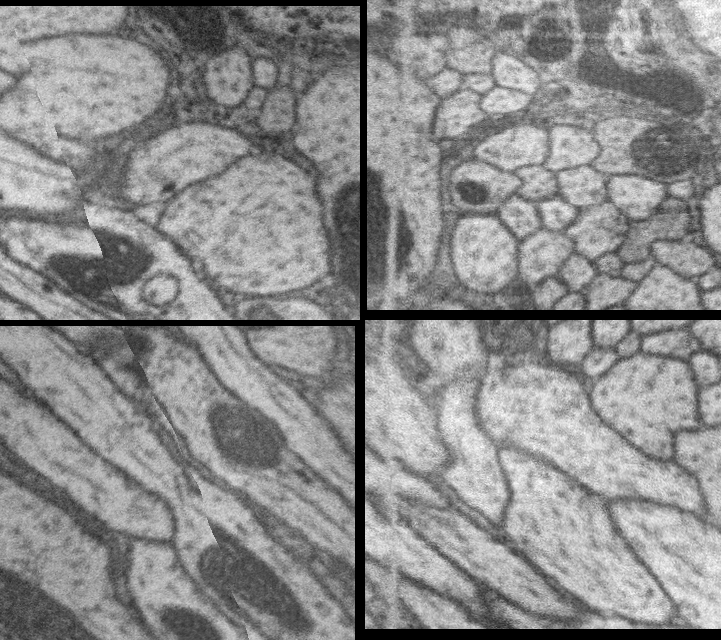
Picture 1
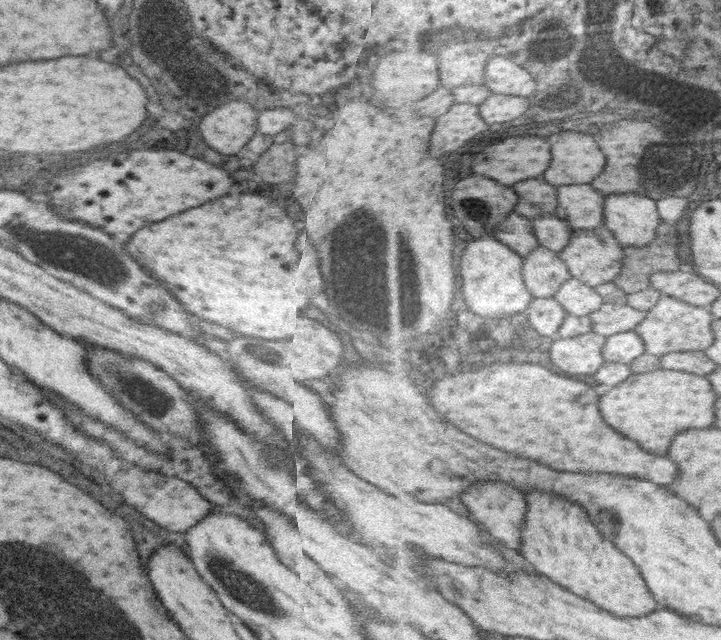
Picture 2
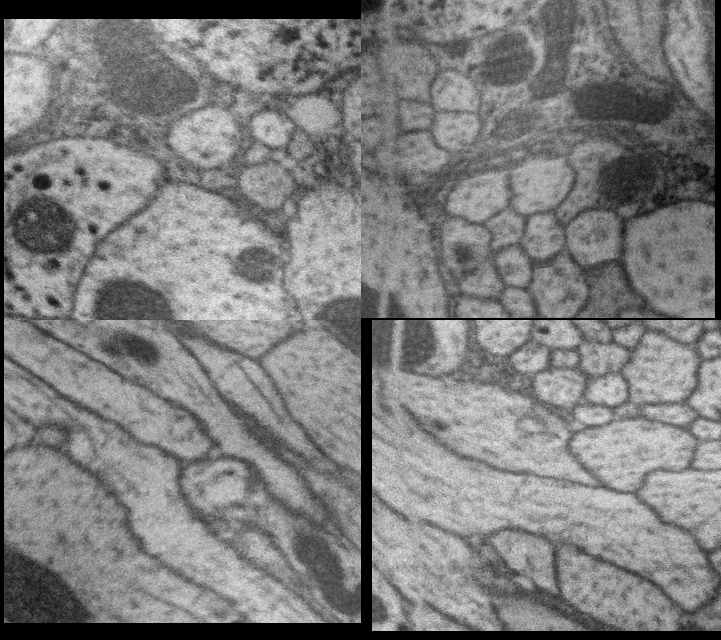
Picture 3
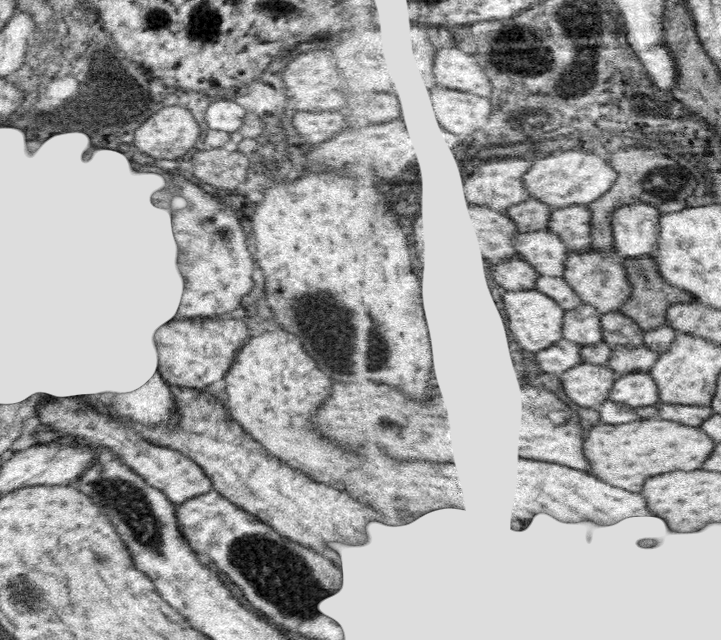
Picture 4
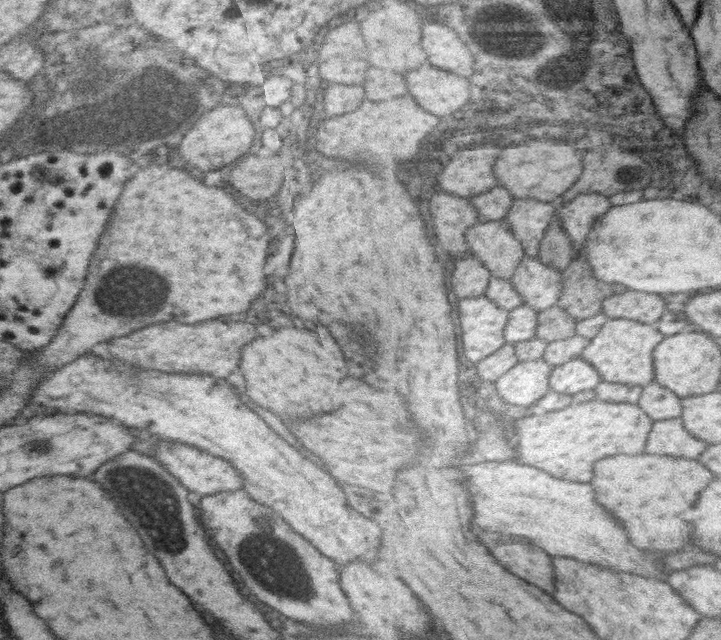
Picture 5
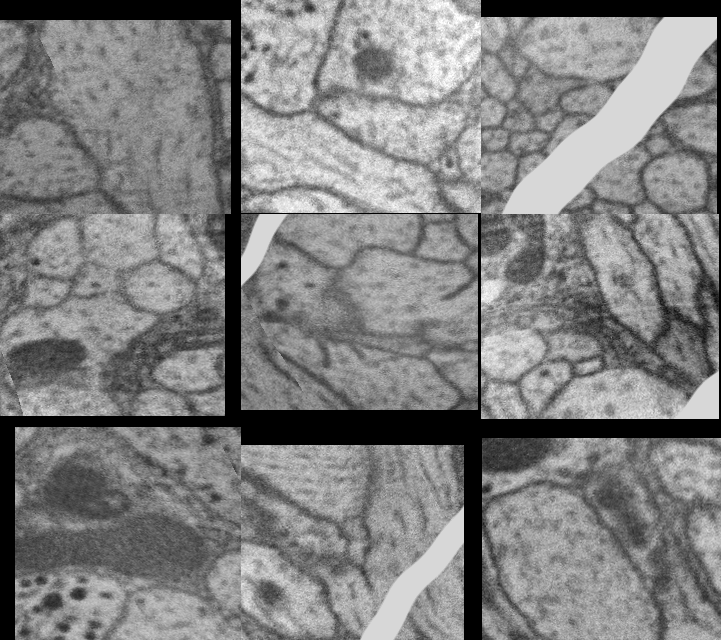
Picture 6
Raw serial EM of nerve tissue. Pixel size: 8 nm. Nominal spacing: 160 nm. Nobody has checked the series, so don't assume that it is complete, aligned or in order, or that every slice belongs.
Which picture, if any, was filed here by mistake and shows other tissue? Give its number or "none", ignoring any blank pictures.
none

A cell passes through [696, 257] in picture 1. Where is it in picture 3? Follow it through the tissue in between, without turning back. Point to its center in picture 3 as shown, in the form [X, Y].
[685, 325]

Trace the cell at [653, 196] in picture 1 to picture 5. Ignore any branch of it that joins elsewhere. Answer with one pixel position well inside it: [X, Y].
[579, 217]

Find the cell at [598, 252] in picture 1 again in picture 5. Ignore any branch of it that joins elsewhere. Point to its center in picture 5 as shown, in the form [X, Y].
[543, 287]

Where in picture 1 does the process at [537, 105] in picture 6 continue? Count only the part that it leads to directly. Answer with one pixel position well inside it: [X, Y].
[673, 223]

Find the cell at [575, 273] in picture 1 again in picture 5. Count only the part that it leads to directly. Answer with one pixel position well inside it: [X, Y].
[524, 324]

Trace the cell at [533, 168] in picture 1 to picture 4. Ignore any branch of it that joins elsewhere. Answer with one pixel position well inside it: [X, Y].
[533, 217]

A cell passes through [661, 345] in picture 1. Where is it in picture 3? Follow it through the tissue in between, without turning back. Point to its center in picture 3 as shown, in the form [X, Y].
[681, 415]

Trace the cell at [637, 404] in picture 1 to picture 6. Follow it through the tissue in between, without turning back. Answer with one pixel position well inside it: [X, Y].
[328, 221]

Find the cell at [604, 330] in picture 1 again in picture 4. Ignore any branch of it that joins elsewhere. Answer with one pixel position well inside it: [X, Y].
[640, 390]

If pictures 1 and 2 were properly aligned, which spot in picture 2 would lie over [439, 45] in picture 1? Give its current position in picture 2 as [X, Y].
[441, 65]

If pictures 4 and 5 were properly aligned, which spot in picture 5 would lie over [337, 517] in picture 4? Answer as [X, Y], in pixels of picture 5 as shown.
[345, 519]

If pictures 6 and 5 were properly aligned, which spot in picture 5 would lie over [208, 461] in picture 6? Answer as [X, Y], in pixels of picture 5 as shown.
[209, 22]

